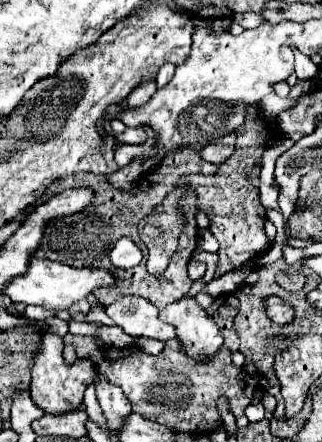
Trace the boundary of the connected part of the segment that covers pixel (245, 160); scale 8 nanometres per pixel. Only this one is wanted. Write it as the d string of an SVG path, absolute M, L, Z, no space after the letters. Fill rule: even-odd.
M249 106L249 108L247 108L243 126L235 130L235 134L237 134L235 152L219 166L217 174L209 174L209 176L207 176L207 174L187 175L181 179L179 185L176 187L179 188L179 186L181 186L181 188L183 188L182 198L186 190L186 183L193 184L193 188L195 188L195 192L197 192L197 208L207 214L207 218L209 218L209 230L211 230L211 234L219 240L219 262L217 262L215 278L223 276L223 274L229 272L229 270L235 270L237 266L241 266L241 264L247 262L247 260L259 258L261 254L265 254L265 252L271 248L271 242L267 240L265 230L263 230L263 218L261 218L261 216L265 214L265 210L263 210L263 206L259 204L259 188L257 188L259 168L257 168L255 164L261 160L261 154L263 154L263 150L265 150L265 146L267 146L267 144L259 144L259 134L261 134L263 138L271 138L271 140L277 140L279 136L277 136L277 134L271 134L271 132L273 132L273 130L271 130L271 124L263 122L259 114L261 114L259 108L255 108L255 106Z

